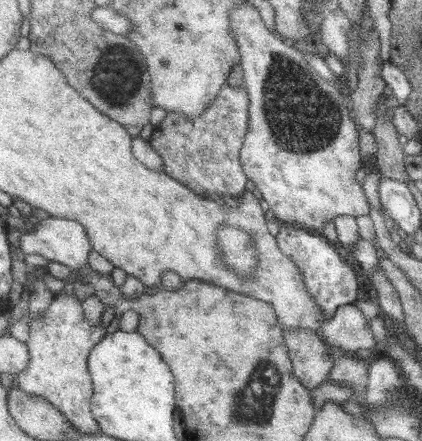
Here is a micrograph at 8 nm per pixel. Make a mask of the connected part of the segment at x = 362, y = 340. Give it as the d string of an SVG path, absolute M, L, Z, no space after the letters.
M344 304L336 309L334 317L322 324L322 335L326 337L324 341L328 341L328 345L342 351L376 351L378 356L385 357L384 350L376 345L361 309L352 304Z

